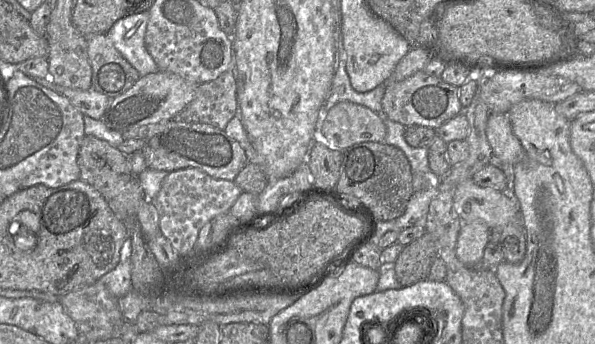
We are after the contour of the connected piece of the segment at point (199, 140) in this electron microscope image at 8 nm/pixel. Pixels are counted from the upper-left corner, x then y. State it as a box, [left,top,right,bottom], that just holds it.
[135,119,248,181]

